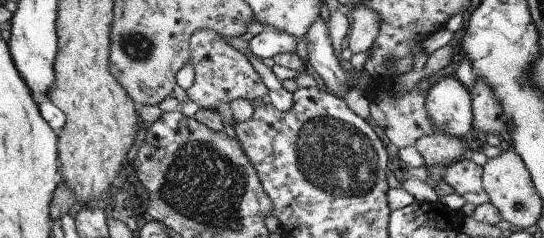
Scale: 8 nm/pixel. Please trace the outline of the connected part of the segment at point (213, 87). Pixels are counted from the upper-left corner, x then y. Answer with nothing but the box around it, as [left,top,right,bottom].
[183,30,267,113]

